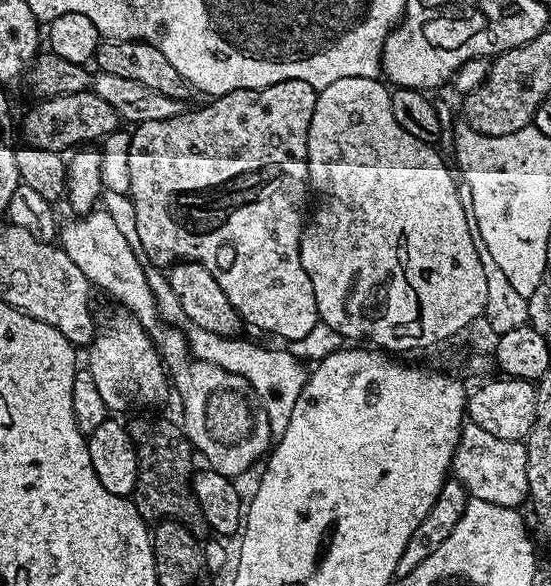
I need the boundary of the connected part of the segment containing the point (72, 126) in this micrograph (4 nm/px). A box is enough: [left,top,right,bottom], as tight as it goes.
[21,89,121,152]

